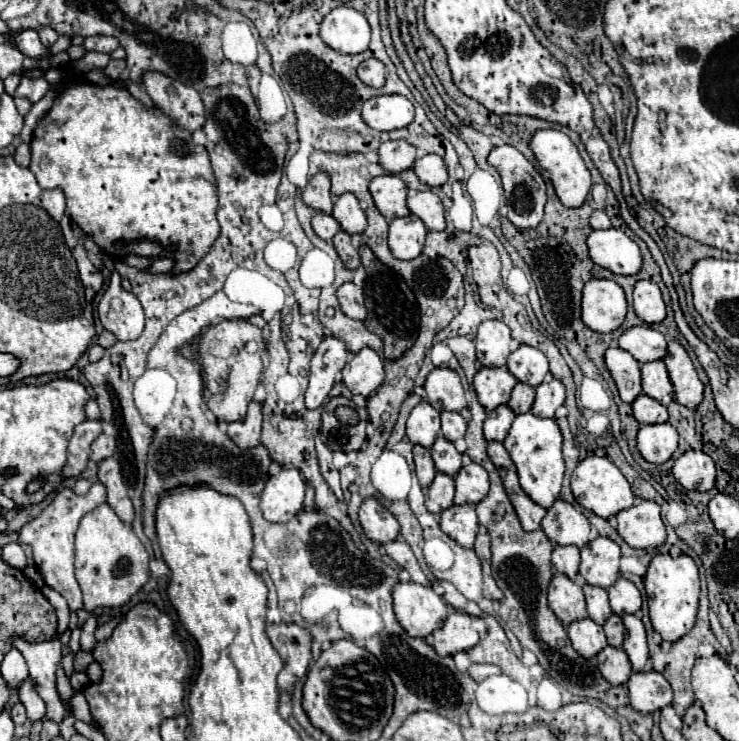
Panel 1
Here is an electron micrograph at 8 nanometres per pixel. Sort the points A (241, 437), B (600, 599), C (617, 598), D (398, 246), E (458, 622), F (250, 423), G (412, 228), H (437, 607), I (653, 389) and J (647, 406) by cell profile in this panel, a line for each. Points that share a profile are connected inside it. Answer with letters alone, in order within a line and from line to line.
A F
B
C
D G
E
H
I
J

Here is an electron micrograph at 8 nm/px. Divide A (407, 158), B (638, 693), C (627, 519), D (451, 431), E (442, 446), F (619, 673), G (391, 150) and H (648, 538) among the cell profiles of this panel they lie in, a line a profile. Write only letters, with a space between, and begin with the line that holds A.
A G
B
C H
D
E
F

